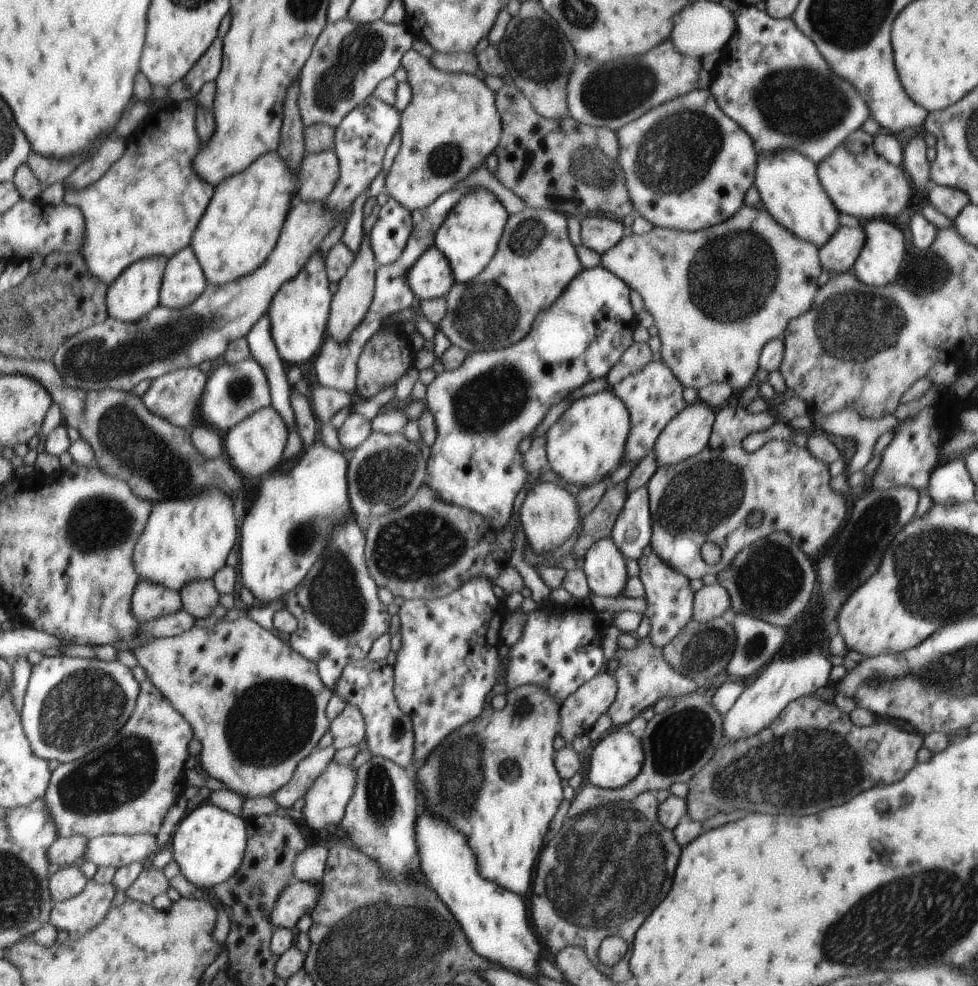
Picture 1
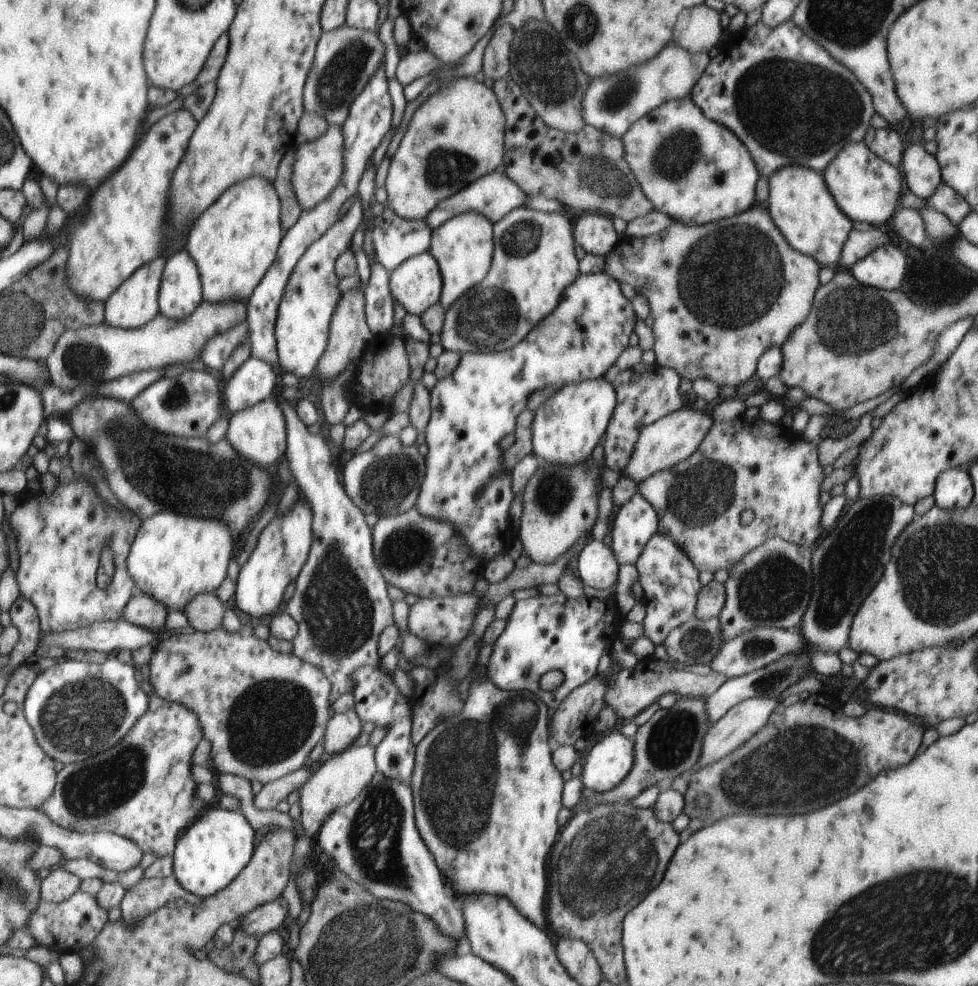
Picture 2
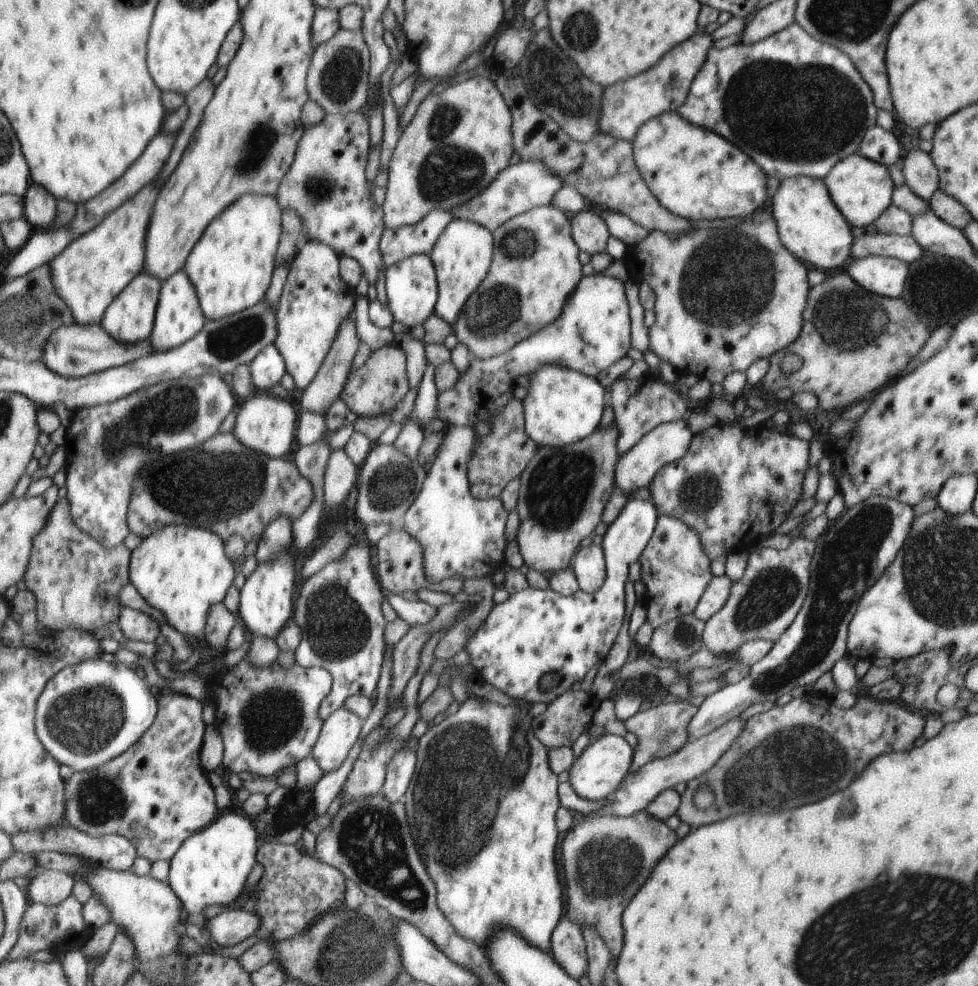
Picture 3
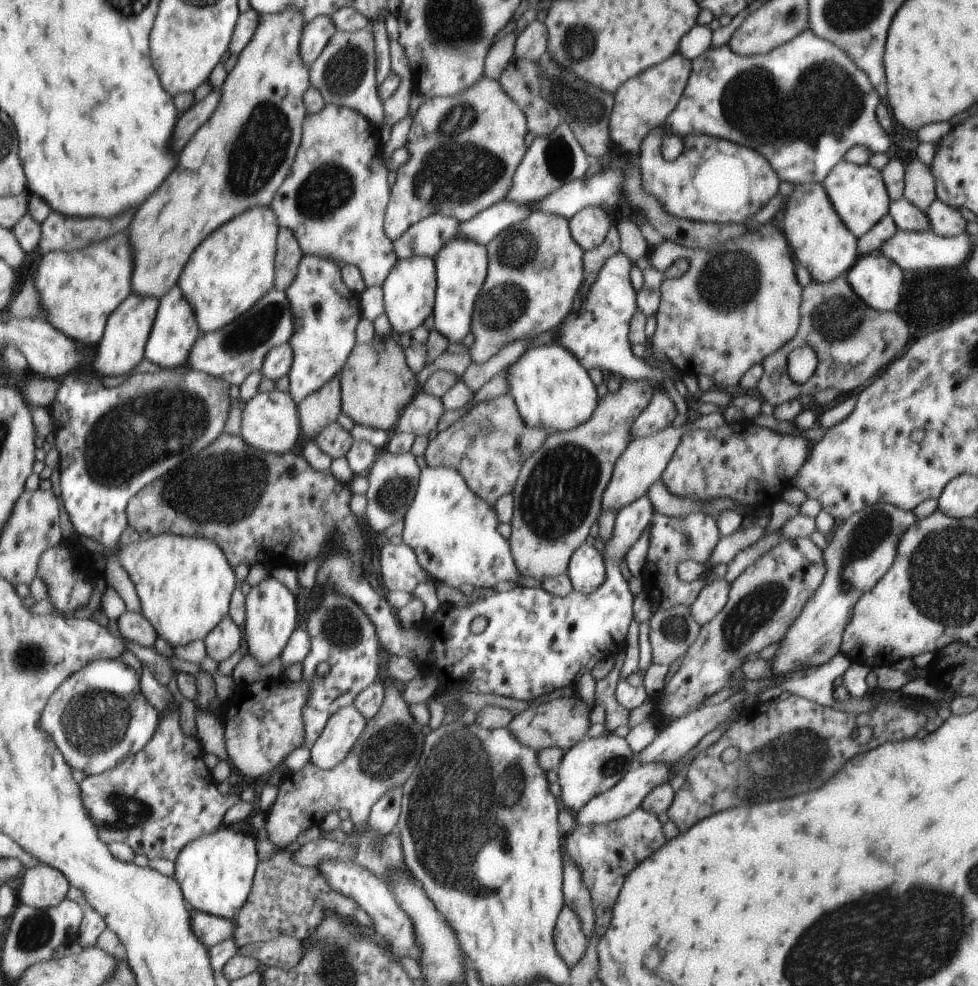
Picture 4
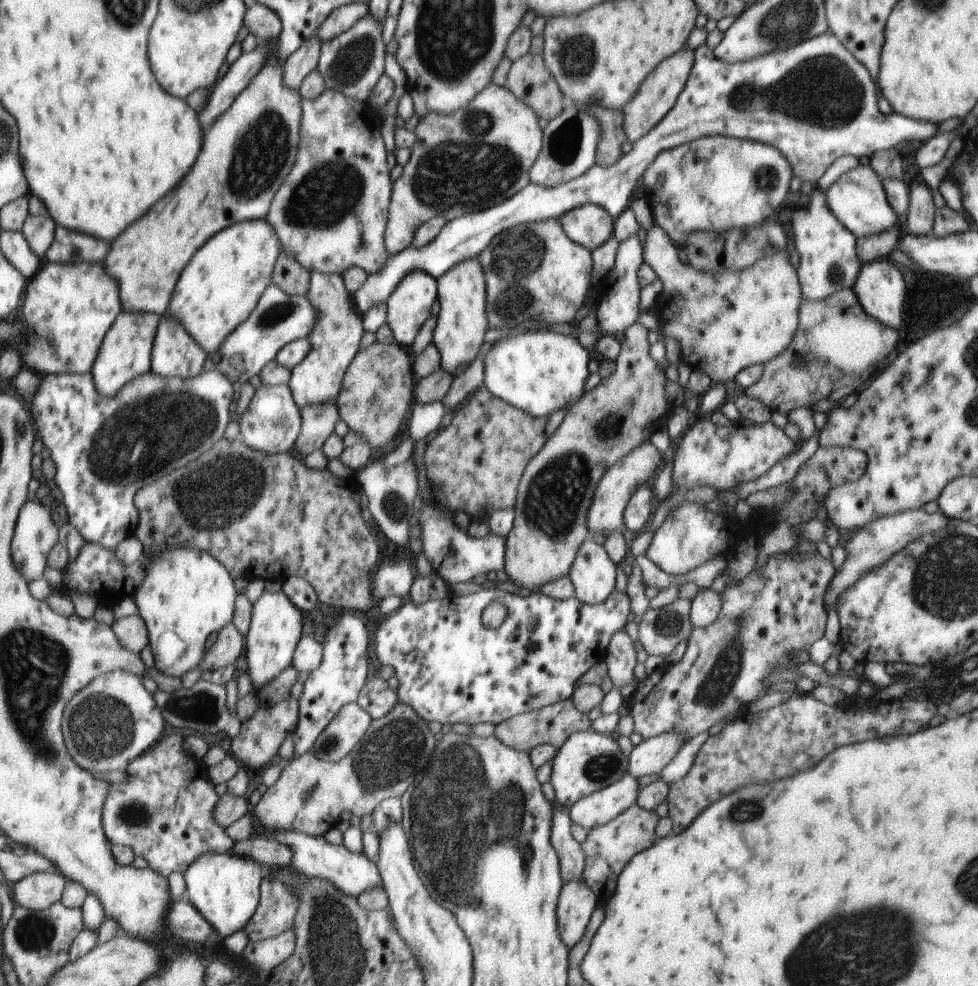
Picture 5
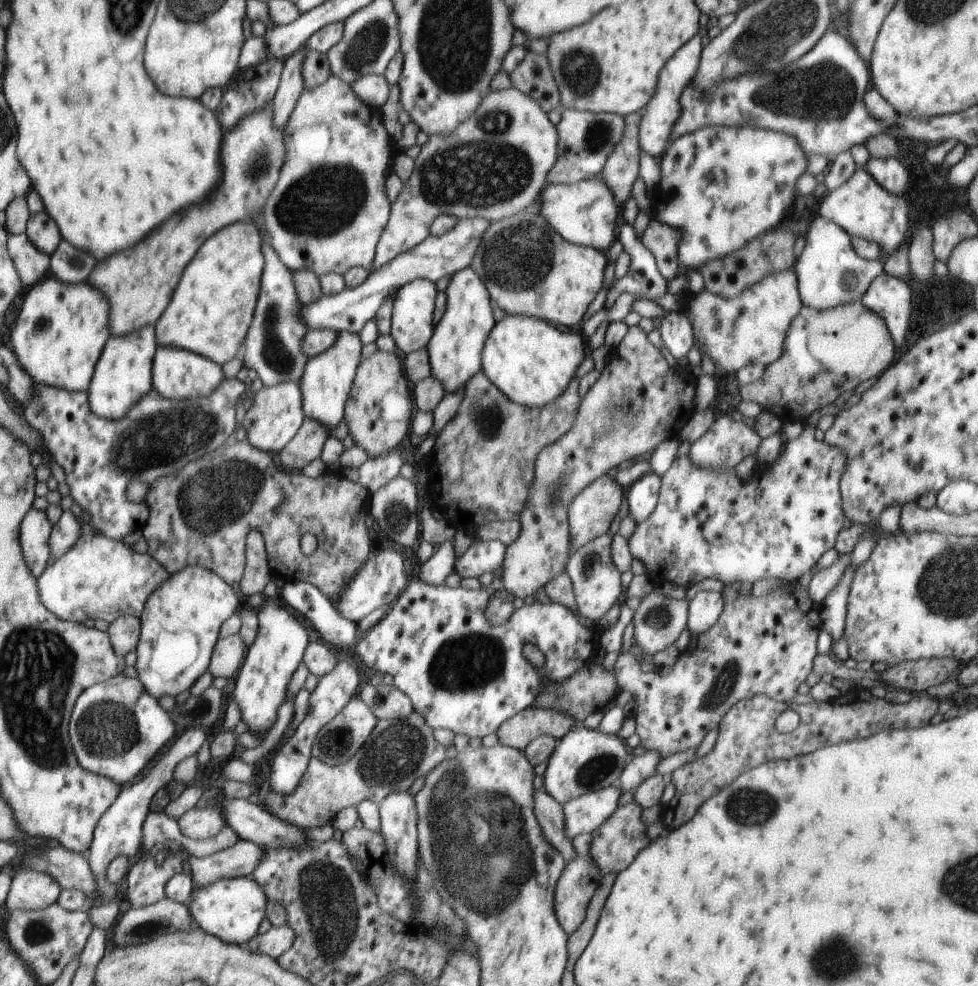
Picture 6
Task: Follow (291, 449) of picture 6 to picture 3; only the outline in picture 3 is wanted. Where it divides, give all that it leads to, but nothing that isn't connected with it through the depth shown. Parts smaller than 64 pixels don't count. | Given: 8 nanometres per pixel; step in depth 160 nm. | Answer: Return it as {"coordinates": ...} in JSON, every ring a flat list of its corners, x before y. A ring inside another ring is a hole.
{"coordinates":[[351,314,345,316,344,320,340,323,336,338,324,359,324,362,320,365,316,376,312,379,312,382,304,389,300,399,302,404,302,410,309,410,318,414,328,410,328,407,337,402,340,398,340,394,343,391,343,386,349,375,352,360,358,352,358,346,360,346,361,340,358,338,357,326,354,320,354,316]]}

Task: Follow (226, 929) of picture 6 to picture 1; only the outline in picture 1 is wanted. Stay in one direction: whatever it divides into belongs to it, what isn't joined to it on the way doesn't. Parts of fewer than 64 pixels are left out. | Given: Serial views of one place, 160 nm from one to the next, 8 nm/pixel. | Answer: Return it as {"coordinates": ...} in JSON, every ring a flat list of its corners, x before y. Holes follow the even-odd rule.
{"coordinates":[[211,802,198,804,178,822,172,836,173,859,181,873,197,888,213,888,226,882,242,864,247,847,245,819,216,807]]}

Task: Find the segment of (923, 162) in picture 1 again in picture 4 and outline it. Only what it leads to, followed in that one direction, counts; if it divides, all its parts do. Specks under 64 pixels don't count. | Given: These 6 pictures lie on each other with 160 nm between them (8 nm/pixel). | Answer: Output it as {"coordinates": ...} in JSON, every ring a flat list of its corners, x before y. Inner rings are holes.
{"coordinates":[[918,157,905,164,903,196,925,213,932,201,937,198,931,168,925,165]]}

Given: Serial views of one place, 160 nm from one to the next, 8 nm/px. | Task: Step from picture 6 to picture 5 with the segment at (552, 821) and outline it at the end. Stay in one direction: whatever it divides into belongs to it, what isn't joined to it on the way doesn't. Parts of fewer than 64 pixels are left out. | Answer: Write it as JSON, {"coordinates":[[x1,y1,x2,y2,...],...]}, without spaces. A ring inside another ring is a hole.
{"coordinates":[[555,803,551,830,551,843,559,856,563,884,583,878,585,856,579,842,572,837,572,821,565,808]]}

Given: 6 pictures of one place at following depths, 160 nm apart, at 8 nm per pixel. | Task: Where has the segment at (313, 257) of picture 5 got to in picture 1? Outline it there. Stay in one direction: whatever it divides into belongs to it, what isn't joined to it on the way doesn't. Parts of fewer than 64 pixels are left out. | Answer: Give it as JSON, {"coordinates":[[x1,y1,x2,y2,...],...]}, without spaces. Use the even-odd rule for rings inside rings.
{"coordinates":[[332,149,315,155,305,155,299,166,297,199,322,203,333,191,339,172,339,160]]}

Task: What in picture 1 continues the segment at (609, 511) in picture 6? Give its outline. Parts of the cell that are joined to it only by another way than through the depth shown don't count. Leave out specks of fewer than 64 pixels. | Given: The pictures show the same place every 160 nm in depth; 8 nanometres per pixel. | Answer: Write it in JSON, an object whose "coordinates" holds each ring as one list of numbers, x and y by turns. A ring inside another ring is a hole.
{"coordinates":[[702,400,686,405,662,429,654,448,660,467,677,465,696,456,711,437,715,411]]}

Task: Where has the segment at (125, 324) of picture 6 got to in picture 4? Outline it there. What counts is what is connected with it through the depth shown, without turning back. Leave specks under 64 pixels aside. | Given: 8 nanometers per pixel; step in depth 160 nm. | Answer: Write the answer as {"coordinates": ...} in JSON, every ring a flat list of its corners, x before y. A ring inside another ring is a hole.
{"coordinates":[[294,5,275,13,258,15,252,40,241,49,236,65,221,85,216,110,184,146,178,166,170,172,168,180,146,198,136,220,130,224,130,242,134,244,132,293,160,300,179,282,180,272,190,254,210,232,250,206,270,206,276,191,293,168,307,115,303,96,311,82,309,68,303,63,299,51,303,28,302,11]]}

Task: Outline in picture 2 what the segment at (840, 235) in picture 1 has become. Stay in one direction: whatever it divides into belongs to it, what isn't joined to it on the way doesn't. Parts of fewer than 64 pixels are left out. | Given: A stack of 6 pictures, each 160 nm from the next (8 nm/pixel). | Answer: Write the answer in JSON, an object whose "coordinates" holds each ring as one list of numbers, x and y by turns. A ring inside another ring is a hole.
{"coordinates":[[870,227,868,230,852,229,847,241,842,245,838,268,850,270,856,262,874,252,876,247,892,243,886,230,879,227]]}

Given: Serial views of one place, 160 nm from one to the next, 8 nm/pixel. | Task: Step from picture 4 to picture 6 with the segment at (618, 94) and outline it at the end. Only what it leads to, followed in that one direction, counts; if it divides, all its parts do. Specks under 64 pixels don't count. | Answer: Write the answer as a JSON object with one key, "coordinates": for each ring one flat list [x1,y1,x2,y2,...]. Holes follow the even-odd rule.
{"coordinates":[[699,35,693,36,685,45,682,45,682,48,678,50,678,54,672,56,664,64,664,68,662,68,660,76,658,76,654,94,643,108,639,122,639,145,641,150,647,152,654,160,658,160,668,146,672,125,679,117,679,112,681,111,679,98,684,87,695,77,702,52,703,47]]}

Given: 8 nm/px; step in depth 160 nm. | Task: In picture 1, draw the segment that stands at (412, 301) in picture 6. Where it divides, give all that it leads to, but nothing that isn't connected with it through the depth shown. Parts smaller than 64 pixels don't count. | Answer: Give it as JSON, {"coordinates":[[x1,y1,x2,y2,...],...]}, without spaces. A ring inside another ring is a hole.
{"coordinates":[[436,246,422,253,409,270,407,279,415,298,420,302,446,297,455,283,449,260]]}

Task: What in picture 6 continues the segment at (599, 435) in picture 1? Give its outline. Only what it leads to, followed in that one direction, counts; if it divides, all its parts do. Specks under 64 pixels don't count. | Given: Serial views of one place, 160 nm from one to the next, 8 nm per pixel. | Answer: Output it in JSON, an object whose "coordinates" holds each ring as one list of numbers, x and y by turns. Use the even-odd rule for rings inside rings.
{"coordinates":[[507,314,502,321,495,323,483,348,481,371,503,395,522,406,545,407,548,403,553,403,559,396,562,396,571,380,576,377,576,370,585,357,584,342,580,334,572,330,564,332,546,323,536,317]]}

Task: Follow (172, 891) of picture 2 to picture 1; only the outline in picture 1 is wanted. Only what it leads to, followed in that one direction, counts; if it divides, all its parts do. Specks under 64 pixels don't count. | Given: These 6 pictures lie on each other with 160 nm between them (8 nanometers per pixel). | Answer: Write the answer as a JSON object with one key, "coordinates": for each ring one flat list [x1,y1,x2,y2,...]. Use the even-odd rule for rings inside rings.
{"coordinates":[[147,865,144,872,125,890,127,898,152,905,153,899,161,894,168,894,171,889,167,876,161,869,152,869]]}

